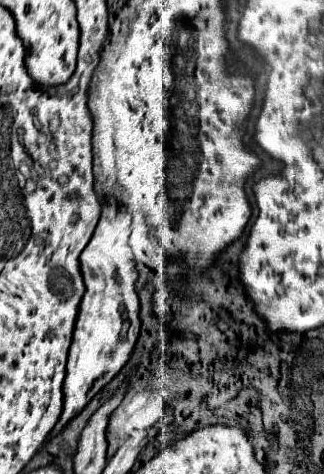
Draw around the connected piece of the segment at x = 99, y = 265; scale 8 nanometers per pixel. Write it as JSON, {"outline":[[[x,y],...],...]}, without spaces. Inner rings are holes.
{"outline":[[[105,200],[95,234],[81,254],[81,272],[87,290],[79,306],[73,344],[69,350],[67,376],[63,382],[63,412],[47,440],[57,436],[69,424],[69,420],[73,420],[73,416],[85,410],[93,396],[101,392],[105,384],[109,384],[121,372],[137,344],[141,320],[139,300],[133,286],[137,272],[131,248],[127,246],[129,224],[131,220],[125,208],[117,208],[113,202]]]}

